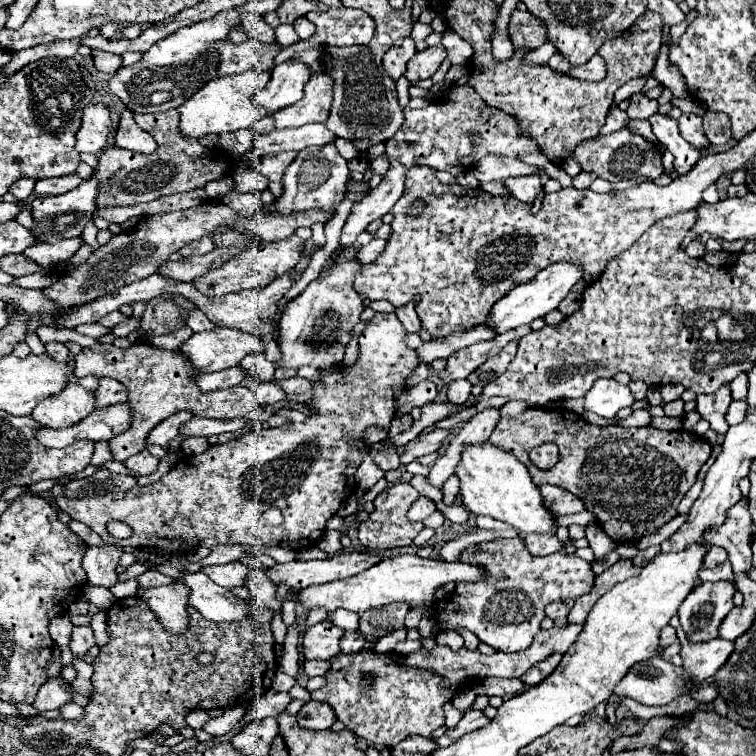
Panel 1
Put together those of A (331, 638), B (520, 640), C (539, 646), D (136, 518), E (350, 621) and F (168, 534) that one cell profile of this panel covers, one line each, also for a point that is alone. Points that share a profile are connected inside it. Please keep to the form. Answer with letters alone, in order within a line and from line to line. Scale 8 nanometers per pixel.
A
B
C
D F
E

